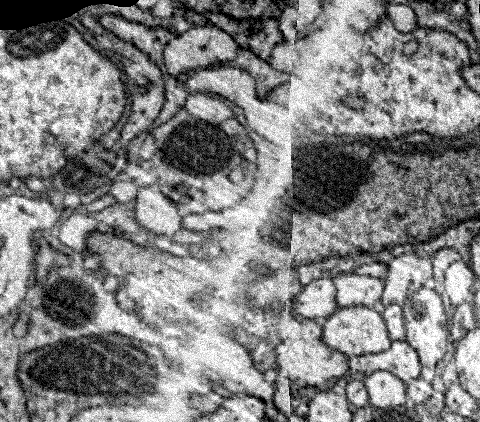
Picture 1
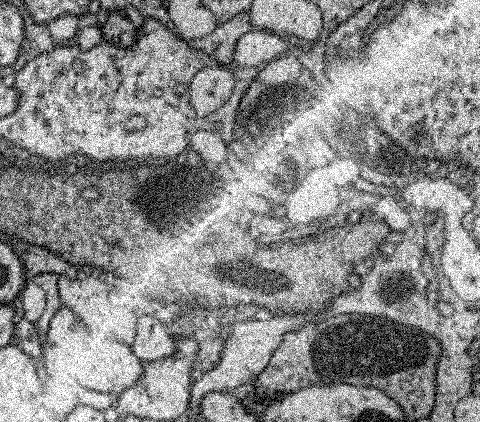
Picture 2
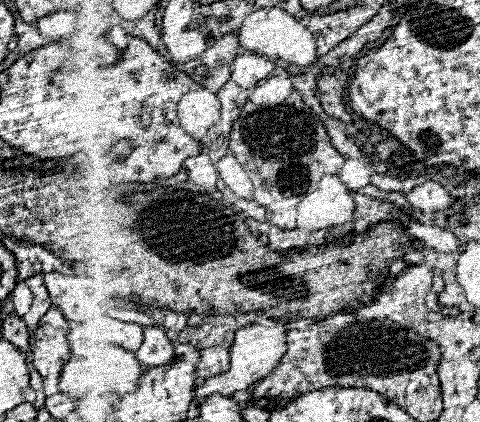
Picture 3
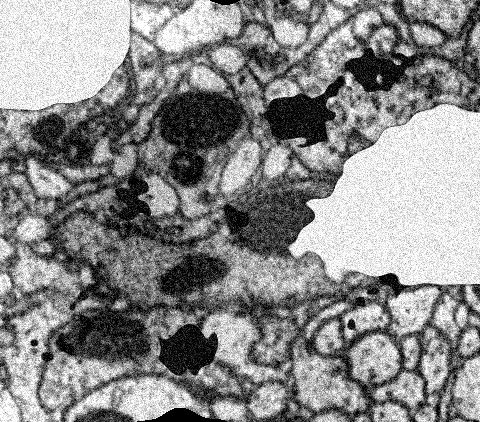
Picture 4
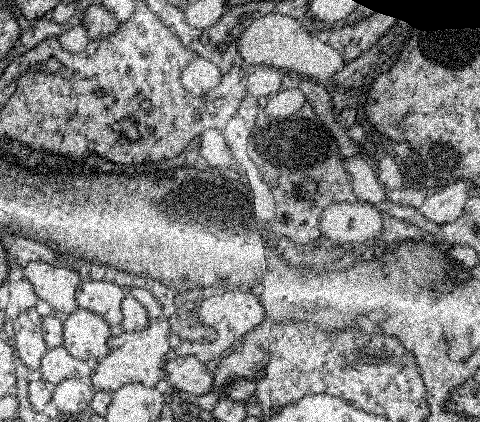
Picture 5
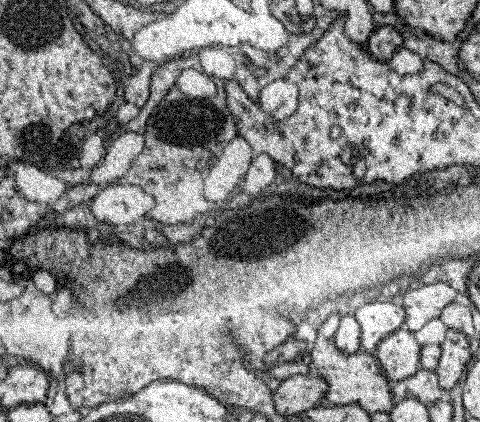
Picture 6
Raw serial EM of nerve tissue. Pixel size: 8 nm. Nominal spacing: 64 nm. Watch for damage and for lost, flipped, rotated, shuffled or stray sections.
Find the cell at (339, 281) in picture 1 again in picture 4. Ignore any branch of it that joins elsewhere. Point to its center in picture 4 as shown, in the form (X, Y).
(368, 317)

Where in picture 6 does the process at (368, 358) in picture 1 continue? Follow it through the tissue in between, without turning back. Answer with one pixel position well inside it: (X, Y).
(424, 387)

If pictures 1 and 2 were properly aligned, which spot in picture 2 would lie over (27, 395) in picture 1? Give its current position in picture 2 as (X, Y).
(439, 376)

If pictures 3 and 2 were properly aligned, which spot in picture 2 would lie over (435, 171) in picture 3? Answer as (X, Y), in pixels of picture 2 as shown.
(426, 167)

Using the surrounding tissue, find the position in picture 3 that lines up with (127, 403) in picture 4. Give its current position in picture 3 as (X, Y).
(352, 416)

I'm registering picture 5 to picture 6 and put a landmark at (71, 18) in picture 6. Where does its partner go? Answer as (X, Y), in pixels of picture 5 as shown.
(410, 39)

